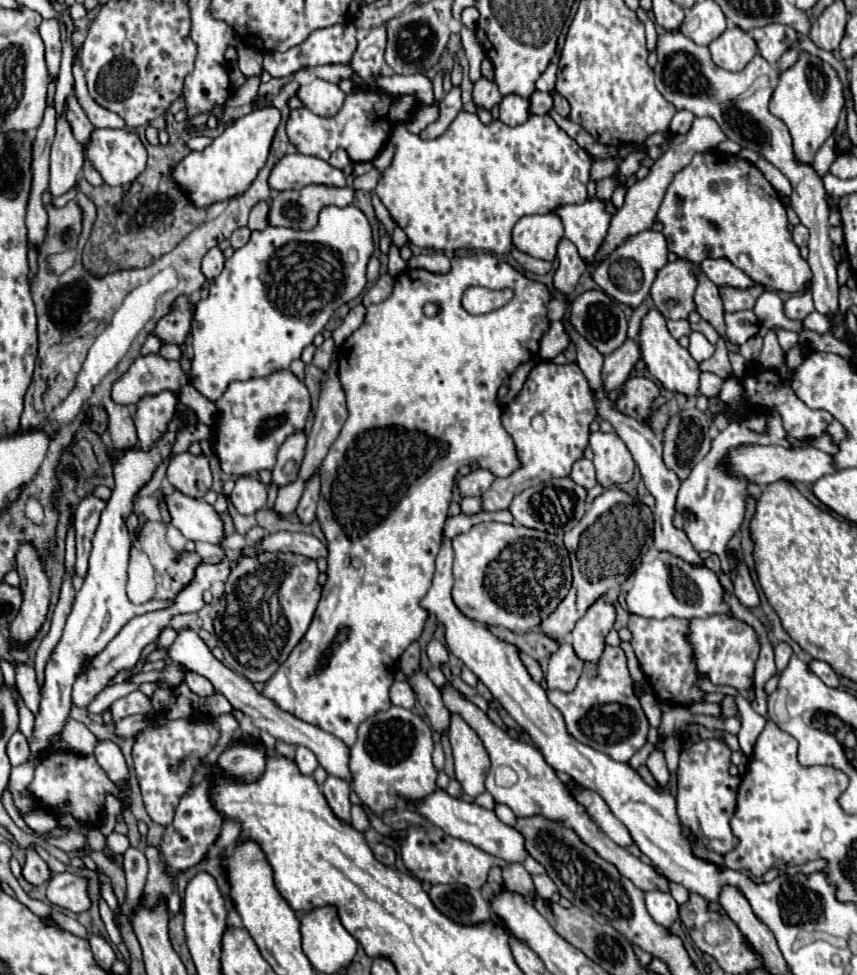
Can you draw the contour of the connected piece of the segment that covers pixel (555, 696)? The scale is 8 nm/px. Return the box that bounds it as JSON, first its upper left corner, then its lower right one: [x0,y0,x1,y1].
[548,645,650,761]

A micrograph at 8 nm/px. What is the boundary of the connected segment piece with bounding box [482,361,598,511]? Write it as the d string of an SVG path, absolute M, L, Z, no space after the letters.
M538 363L530 371L518 397L502 409L502 425L514 439L520 467L506 479L494 479L490 489L482 493L482 511L508 509L512 499L534 483L544 483L552 477L570 475L572 465L584 457L584 449L588 447L590 437L590 423L596 417L598 415L592 391L576 363Z

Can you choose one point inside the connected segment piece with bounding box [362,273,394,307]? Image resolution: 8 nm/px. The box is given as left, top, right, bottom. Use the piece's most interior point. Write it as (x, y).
(382, 288)

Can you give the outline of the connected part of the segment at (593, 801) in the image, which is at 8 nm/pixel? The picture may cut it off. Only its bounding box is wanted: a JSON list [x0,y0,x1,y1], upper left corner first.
[574,789,632,847]

